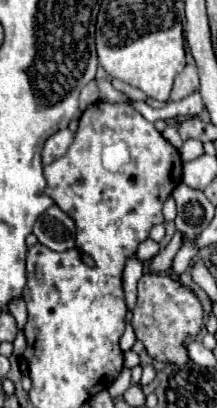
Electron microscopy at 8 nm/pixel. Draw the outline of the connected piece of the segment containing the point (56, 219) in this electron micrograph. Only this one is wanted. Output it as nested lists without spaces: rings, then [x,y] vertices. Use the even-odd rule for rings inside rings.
[[[50,206],[34,224],[34,236],[50,250],[64,252],[76,246],[76,226],[60,208]]]

